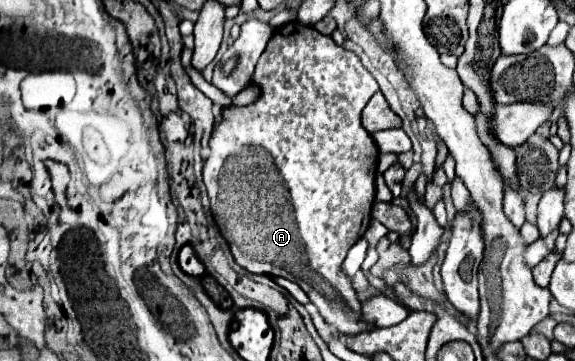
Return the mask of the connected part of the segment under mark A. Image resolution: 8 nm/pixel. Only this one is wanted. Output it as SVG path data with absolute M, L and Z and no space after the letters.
M288 22L280 28L274 30L274 36L270 38L270 44L266 46L264 54L260 56L256 70L252 74L250 80L252 86L258 86L260 96L248 104L248 106L232 106L232 108L224 108L220 114L218 124L212 130L210 136L210 154L204 160L202 166L202 178L206 184L206 192L210 198L210 212L220 228L220 234L226 238L228 246L232 244L232 256L236 260L238 266L242 266L244 270L252 272L252 274L266 274L272 278L286 278L286 280L294 280L310 298L310 302L318 308L320 316L332 324L340 334L360 334L366 330L374 330L372 324L360 322L360 300L356 298L356 292L350 284L350 278L342 272L342 260L346 258L348 250L364 236L368 224L370 224L370 210L372 210L372 202L374 202L374 176L376 176L376 162L378 162L378 148L372 140L372 136L364 130L364 126L360 124L360 114L364 110L364 106L368 104L368 100L380 90L378 82L372 78L372 74L362 66L360 58L350 52L344 50L342 46L338 46L330 36L320 34L318 30L314 30L312 26L306 24L298 24Z

